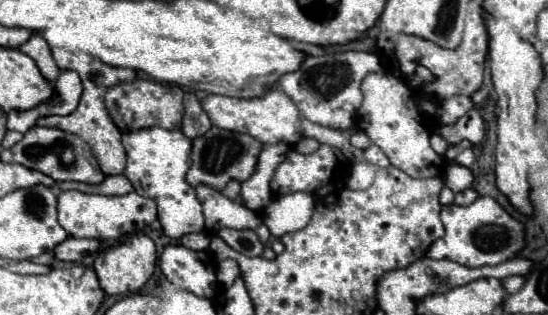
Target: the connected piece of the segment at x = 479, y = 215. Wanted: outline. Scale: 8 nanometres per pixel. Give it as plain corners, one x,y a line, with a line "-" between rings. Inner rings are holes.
479,197
467,207
445,205
441,211
441,221
445,225
445,235
429,247
427,255
431,259
451,259
465,267
499,265
515,257
525,247
525,225
511,217
491,197

